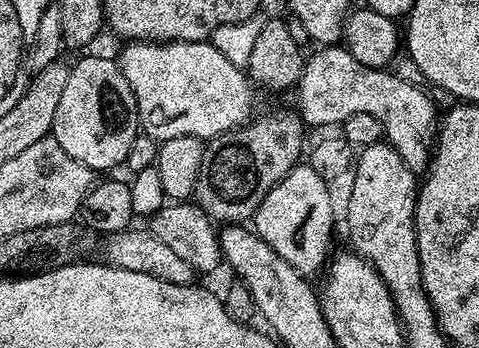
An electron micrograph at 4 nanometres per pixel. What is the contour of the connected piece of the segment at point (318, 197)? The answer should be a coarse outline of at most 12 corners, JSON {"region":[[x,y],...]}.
{"region":[[308,163],[267,191],[254,232],[306,279],[334,248],[333,197]]}

